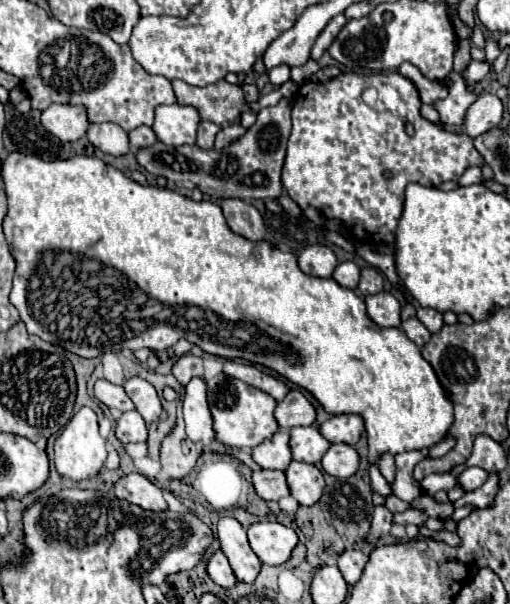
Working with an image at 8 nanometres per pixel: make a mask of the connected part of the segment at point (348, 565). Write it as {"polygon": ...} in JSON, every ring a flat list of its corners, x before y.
{"polygon":[[353,548,345,550,337,560,337,566,339,566,345,582,351,586,361,578,365,564,367,564,367,556,361,550,353,550]]}

